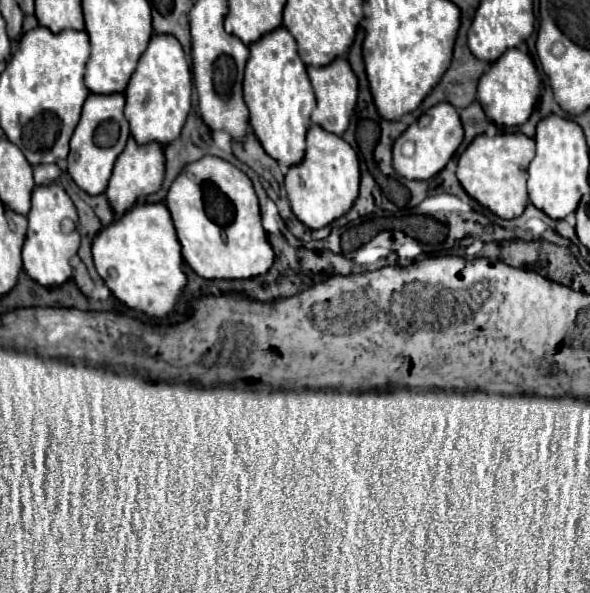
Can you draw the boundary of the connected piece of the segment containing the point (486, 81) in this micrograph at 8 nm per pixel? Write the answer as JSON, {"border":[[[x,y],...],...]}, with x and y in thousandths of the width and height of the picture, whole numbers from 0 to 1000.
{"border":[[[881,83],[858,86],[844,103],[834,106],[831,120],[814,130],[810,140],[810,167],[814,177],[831,204],[841,211],[875,214],[895,204],[895,197],[905,187],[905,177],[915,160],[915,130],[908,120],[908,110],[902,106],[898,93],[885,89]]]}

